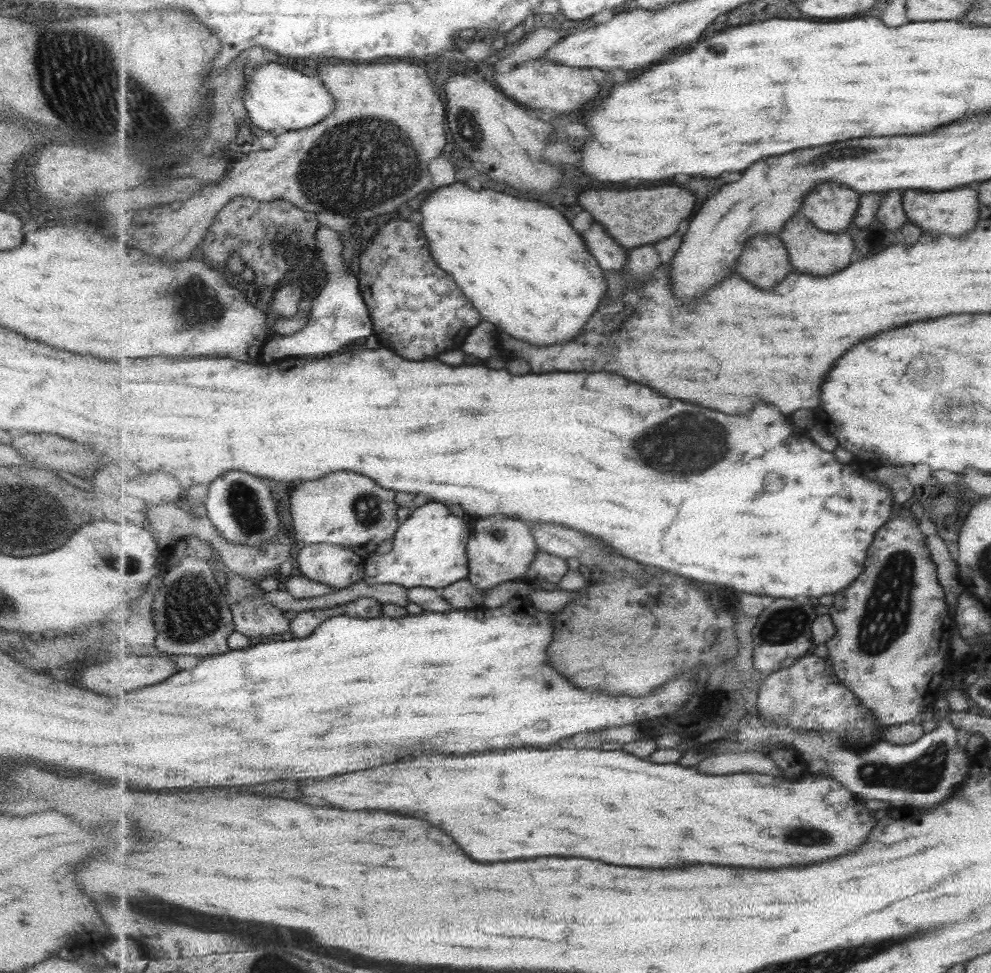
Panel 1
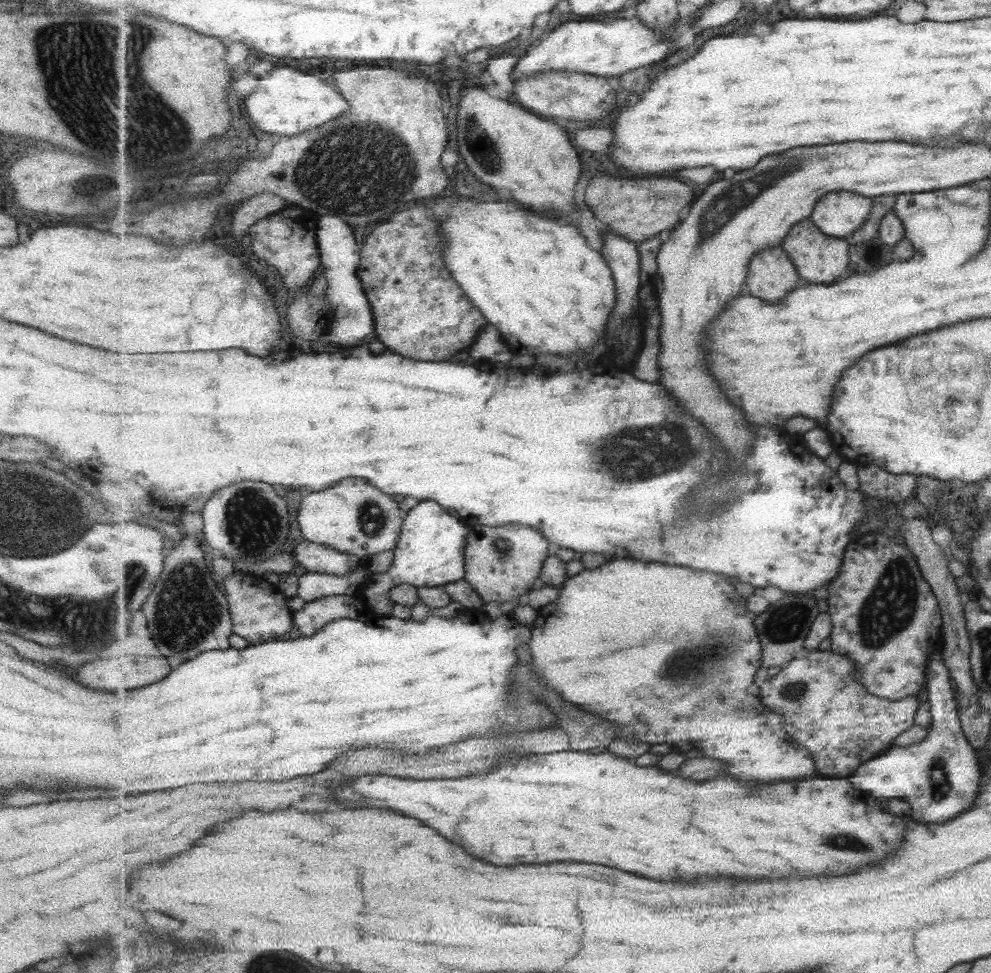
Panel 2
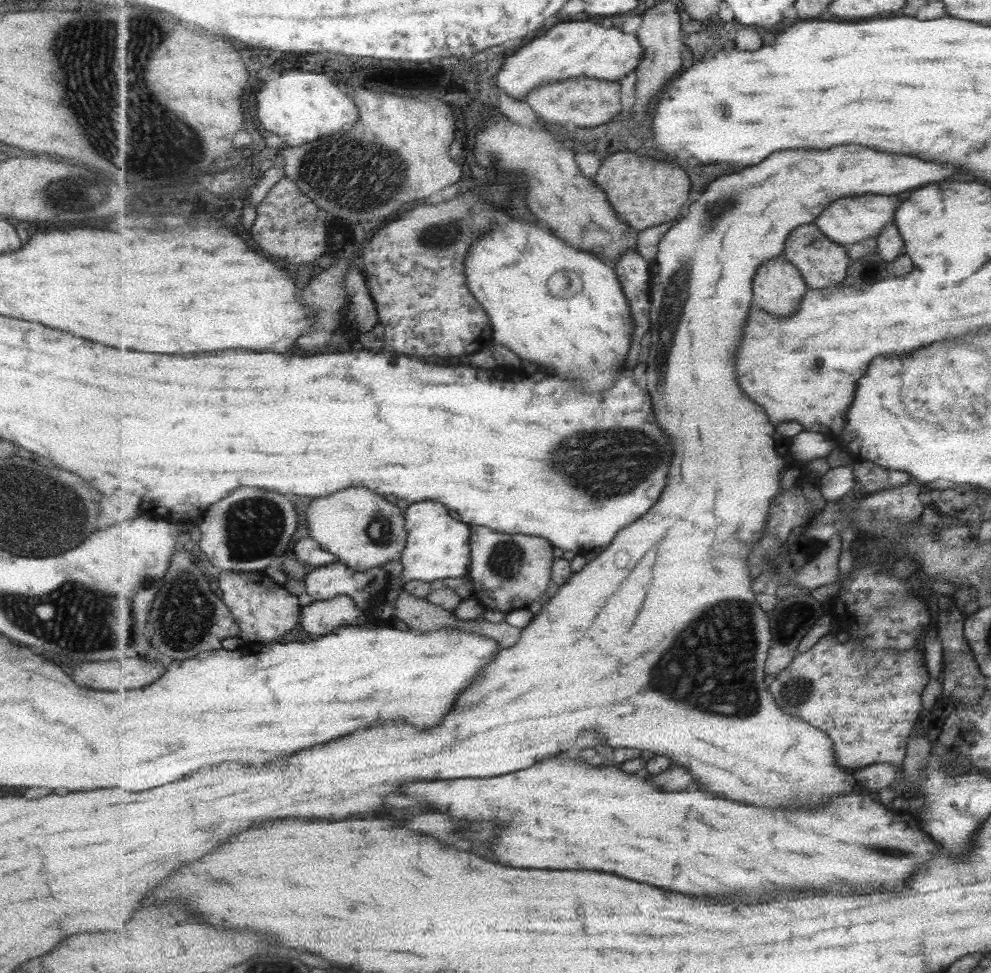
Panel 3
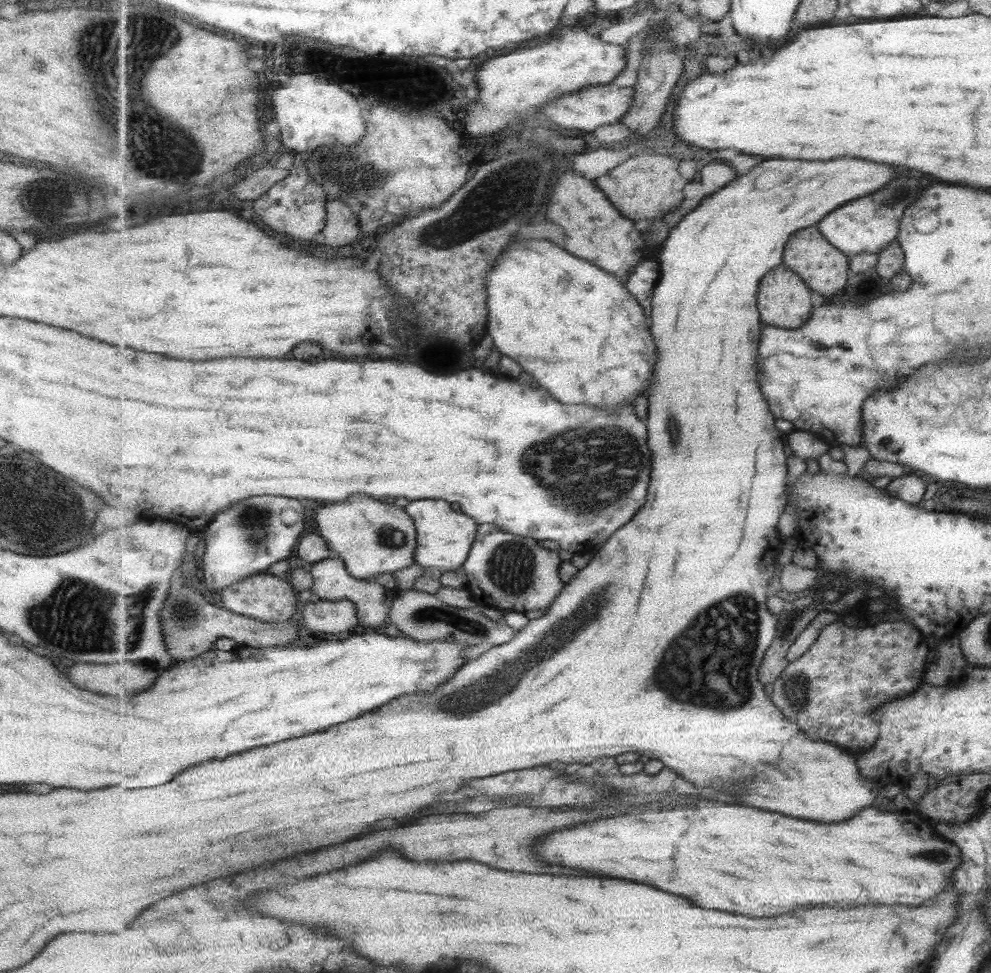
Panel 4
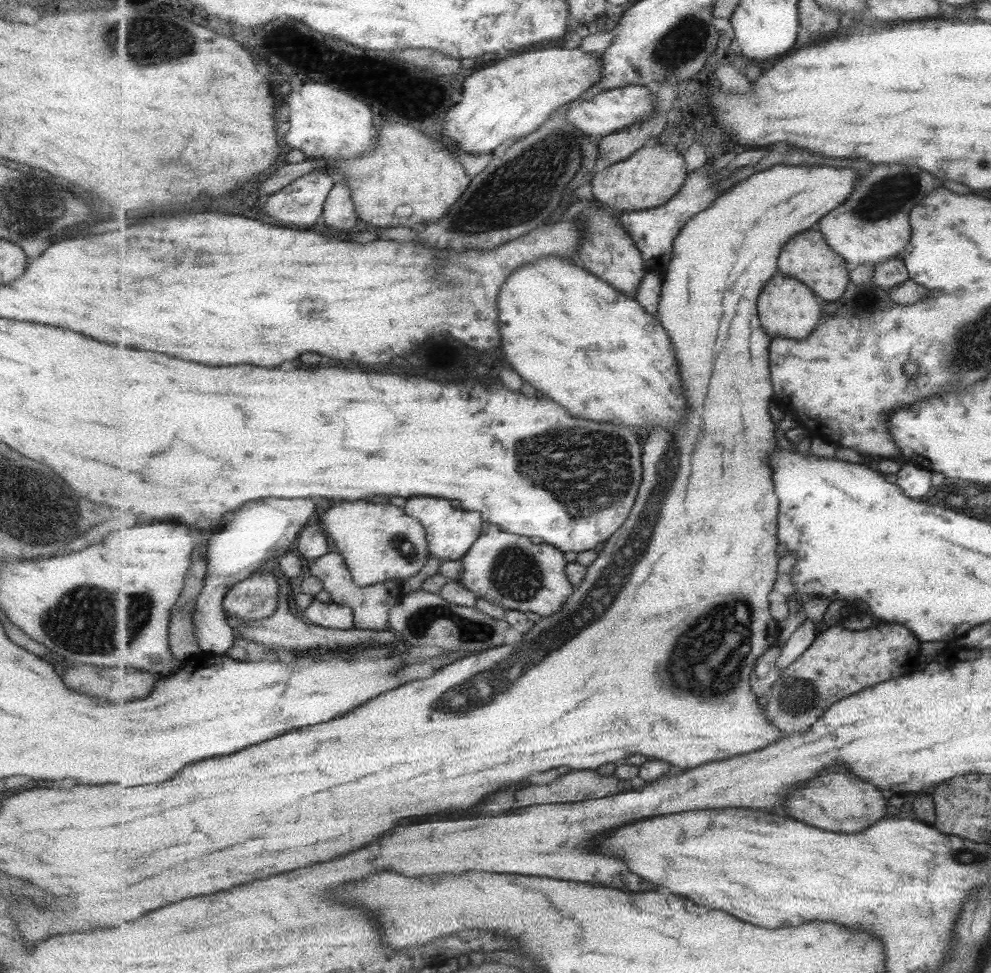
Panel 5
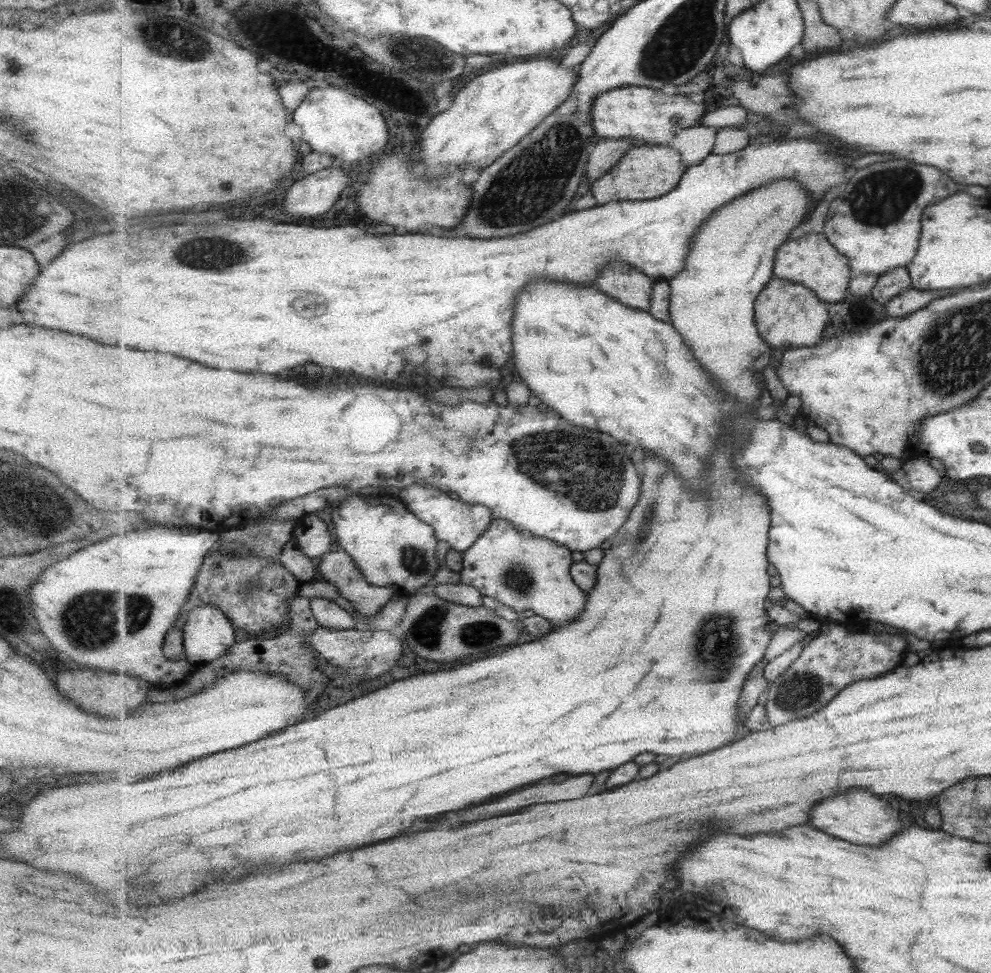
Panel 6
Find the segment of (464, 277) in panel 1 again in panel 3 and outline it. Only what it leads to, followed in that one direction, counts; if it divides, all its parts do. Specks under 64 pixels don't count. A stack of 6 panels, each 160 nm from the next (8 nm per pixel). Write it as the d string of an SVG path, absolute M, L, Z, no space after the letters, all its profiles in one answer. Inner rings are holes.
M511 220L507 226L495 226L491 234L484 234L472 246L467 260L469 286L491 317L496 344L515 350L523 360L545 366L545 372L551 376L579 378L583 390L589 394L609 390L617 376L623 374L635 338L636 324L629 299L613 265L553 234L551 228L545 232L521 220ZM555 288L567 290L567 302L553 298L555 294L565 296L555 292Z

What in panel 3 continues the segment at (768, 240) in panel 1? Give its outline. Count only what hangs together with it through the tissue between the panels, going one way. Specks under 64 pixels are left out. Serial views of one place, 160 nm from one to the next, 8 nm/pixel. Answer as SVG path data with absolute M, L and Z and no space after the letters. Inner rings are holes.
M785 256L769 260L754 281L755 304L777 318L791 318L801 308L808 283Z

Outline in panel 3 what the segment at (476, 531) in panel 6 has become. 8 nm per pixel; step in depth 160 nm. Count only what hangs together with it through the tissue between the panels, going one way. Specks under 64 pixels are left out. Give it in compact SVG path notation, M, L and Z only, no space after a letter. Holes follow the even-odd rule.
M417 502L406 508L408 545L402 556L404 570L401 579L389 581L389 592L384 594L373 610L372 619L385 623L394 619L396 600L409 580L445 580L461 578L469 574L472 566L471 525L451 516L448 506L439 502Z

